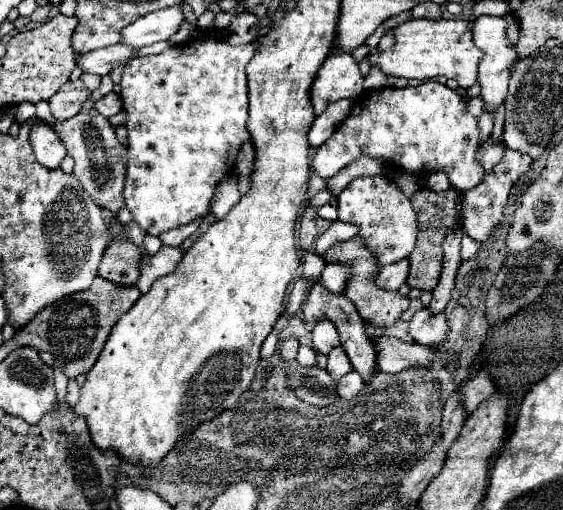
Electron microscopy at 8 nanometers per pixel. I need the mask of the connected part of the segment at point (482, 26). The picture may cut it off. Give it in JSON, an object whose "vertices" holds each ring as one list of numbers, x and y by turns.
{"vertices":[[477,16,473,26,473,40,475,44,485,52,485,58,479,62,479,84,481,84,481,100,483,110,495,114,499,106,503,104,507,96,507,80,509,80,509,68,517,60,517,54,513,50,513,42,505,36,507,22,497,16]]}

